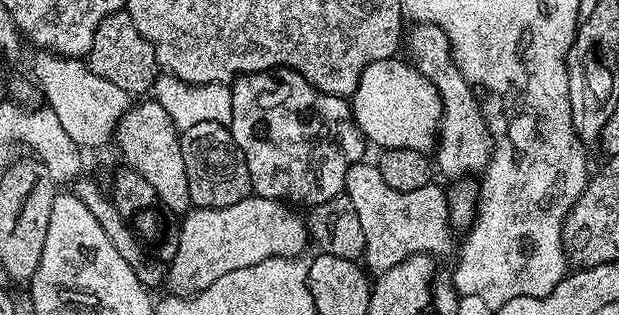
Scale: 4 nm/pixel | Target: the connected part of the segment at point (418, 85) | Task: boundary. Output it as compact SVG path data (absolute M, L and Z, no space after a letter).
M394 57L367 65L351 96L351 106L357 128L377 149L415 149L426 153L434 150L441 126L441 98L435 85L404 58Z

